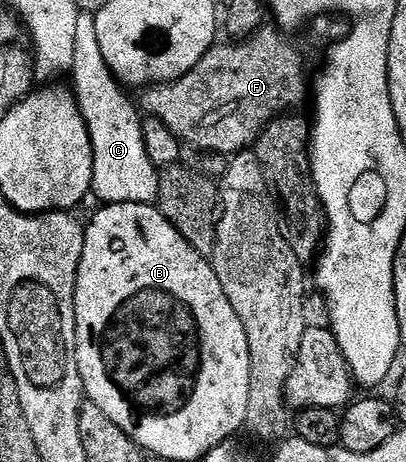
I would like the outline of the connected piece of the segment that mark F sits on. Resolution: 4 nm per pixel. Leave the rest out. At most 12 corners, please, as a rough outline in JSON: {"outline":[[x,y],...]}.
{"outline":[[278,29],[216,44],[142,109],[234,155],[309,98]]}

